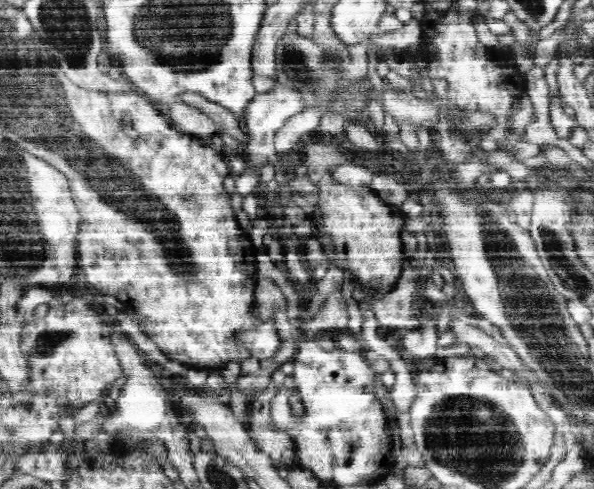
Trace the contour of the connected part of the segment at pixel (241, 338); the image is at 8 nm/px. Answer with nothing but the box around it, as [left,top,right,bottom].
[235,322,282,360]

